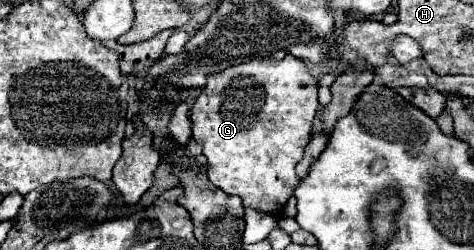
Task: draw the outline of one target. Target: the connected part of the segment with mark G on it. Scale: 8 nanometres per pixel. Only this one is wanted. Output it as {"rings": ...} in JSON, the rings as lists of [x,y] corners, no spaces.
{"rings":[[[289,53],[283,59],[251,59],[209,77],[191,109],[193,139],[203,147],[203,155],[207,157],[209,181],[229,195],[239,195],[245,207],[279,213],[299,183],[295,165],[311,141],[311,125],[319,107],[317,89],[317,81],[305,63]]]}

